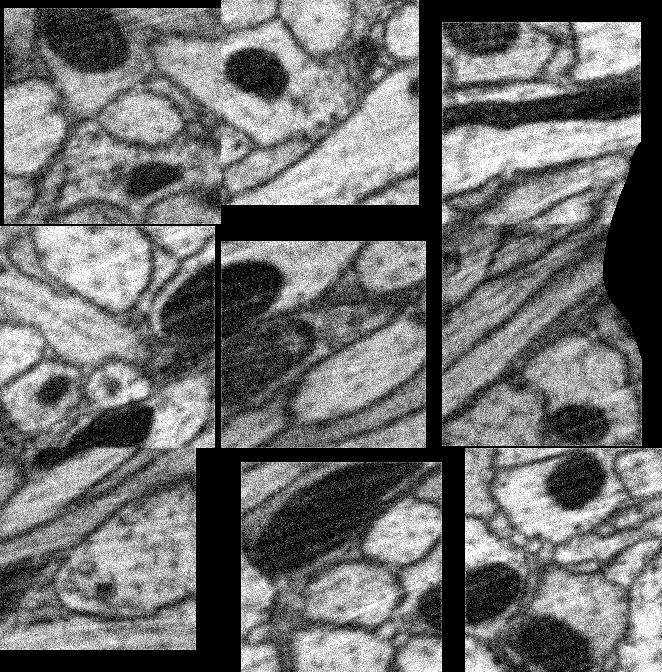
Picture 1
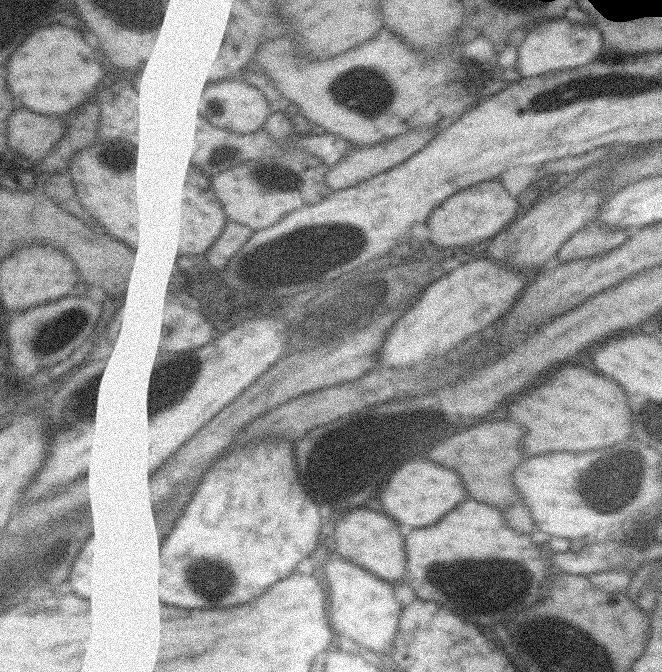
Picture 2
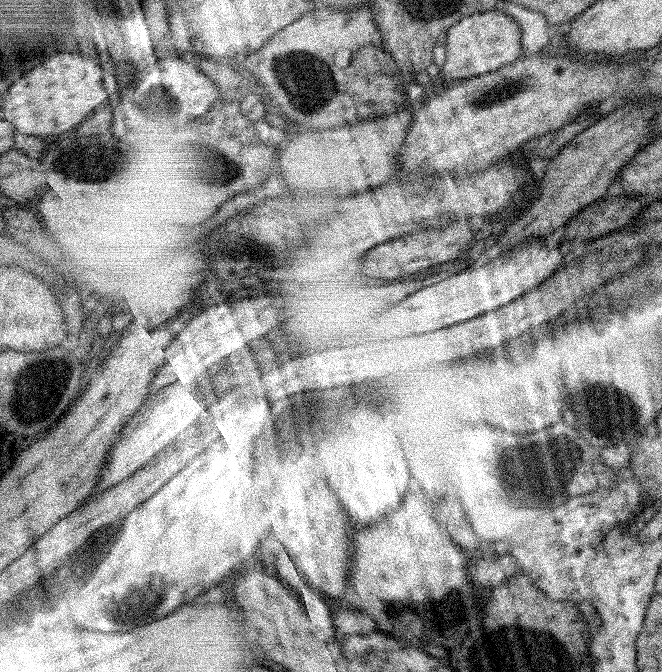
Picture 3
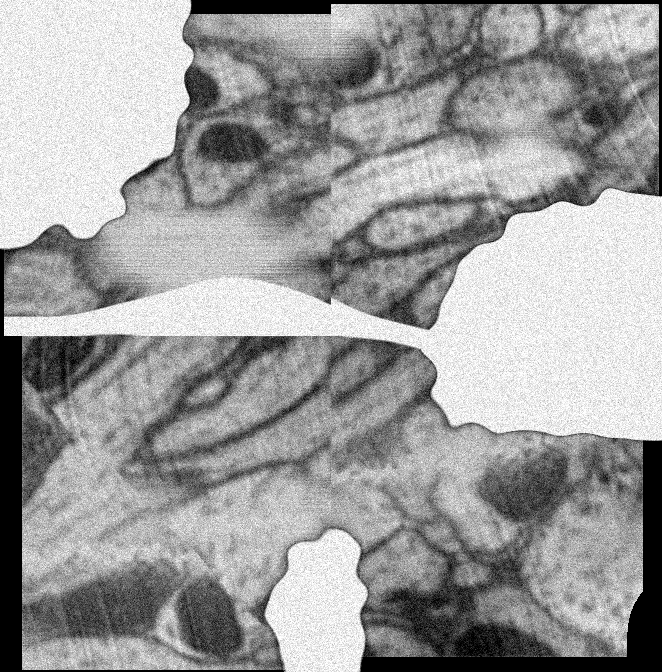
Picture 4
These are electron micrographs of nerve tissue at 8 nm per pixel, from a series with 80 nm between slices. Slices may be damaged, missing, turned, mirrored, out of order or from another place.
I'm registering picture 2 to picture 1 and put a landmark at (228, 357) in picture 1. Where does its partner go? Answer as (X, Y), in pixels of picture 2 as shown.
(301, 304)

